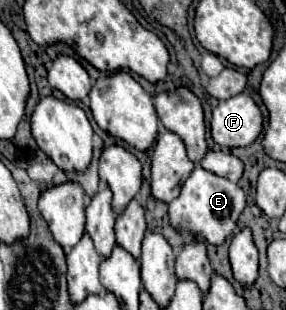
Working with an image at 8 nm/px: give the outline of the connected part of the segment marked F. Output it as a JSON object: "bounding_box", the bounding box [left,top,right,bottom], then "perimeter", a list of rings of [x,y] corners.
{"bounding_box":[211,92,263,146],"perimeter":[[[249,92],[221,100],[213,108],[211,136],[219,146],[249,146],[263,130],[263,114]]]}

